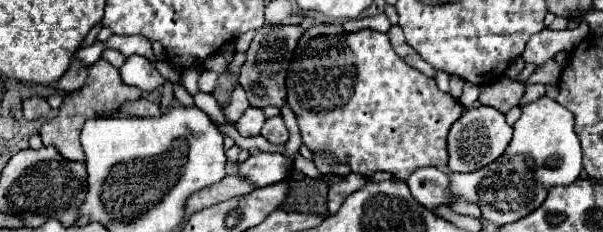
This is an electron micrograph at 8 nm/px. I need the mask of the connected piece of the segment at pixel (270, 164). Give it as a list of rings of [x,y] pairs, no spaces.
[[[259,152],[257,156],[249,156],[239,164],[239,176],[257,188],[281,182],[289,176],[293,164],[283,154],[267,154]]]

